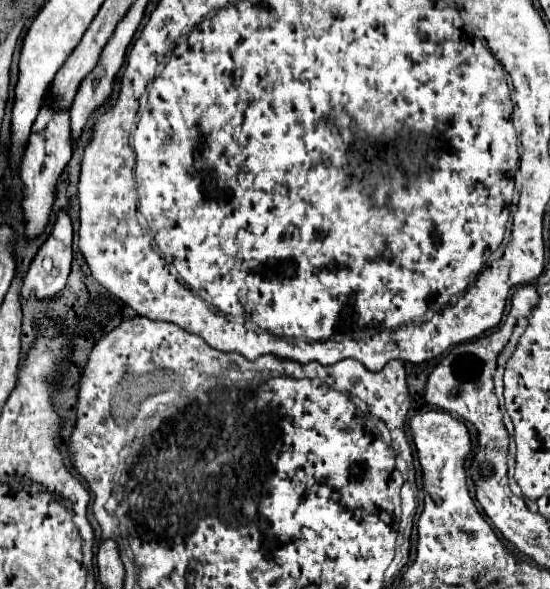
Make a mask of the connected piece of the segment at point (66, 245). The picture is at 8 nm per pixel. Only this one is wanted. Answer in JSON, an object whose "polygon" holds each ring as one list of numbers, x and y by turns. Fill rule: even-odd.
{"polygon":[[60,209,56,213,56,223,48,235,48,239,44,241,44,245,40,245,36,257,30,263,30,269,24,277,22,283,22,297,38,297,38,299,48,299,52,295,56,295,60,289,64,289,68,273,70,273,70,263,72,263,72,221,66,209]]}

